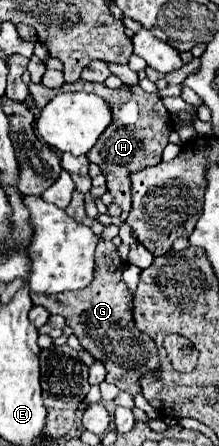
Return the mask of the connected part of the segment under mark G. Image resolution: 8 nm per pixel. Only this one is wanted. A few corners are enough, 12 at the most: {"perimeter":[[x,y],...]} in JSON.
{"perimeter":[[98,244],[88,288],[30,294],[66,318],[106,382],[128,394],[156,374],[154,340],[130,314],[124,262]]}

